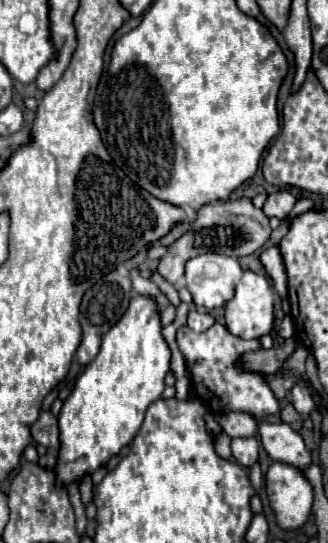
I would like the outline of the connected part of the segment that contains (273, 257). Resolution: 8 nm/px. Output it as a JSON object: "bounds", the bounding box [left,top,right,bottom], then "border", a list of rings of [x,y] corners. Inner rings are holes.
{"bounds":[261,246,287,298],"border":[[[271,246],[271,248],[263,250],[261,252],[261,262],[263,262],[267,274],[271,276],[277,294],[281,298],[285,298],[287,296],[287,274],[285,274],[285,266],[283,266],[283,258],[281,258],[279,248]]]}

